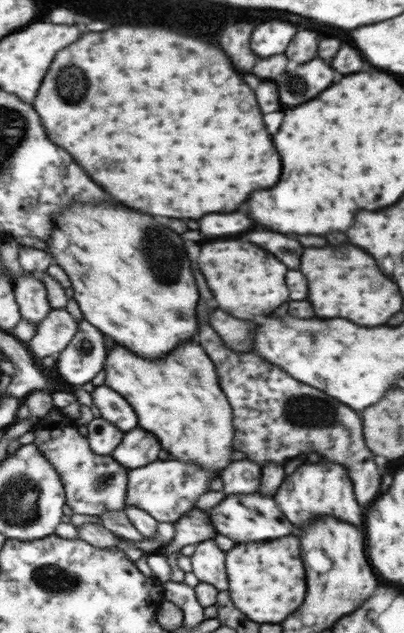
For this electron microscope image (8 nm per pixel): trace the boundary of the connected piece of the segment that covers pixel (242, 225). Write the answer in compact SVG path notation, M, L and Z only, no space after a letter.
M207 214L205 218L199 218L199 234L203 238L219 238L227 234L243 232L251 220L245 214Z

